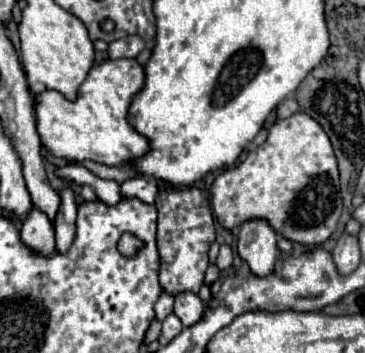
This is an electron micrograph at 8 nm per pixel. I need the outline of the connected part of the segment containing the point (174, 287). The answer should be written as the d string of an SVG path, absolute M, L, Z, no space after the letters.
M196 186L160 188L154 206L158 210L156 242L162 260L160 286L172 296L180 292L198 292L204 284L204 272L208 268L208 248L216 238L208 198Z

